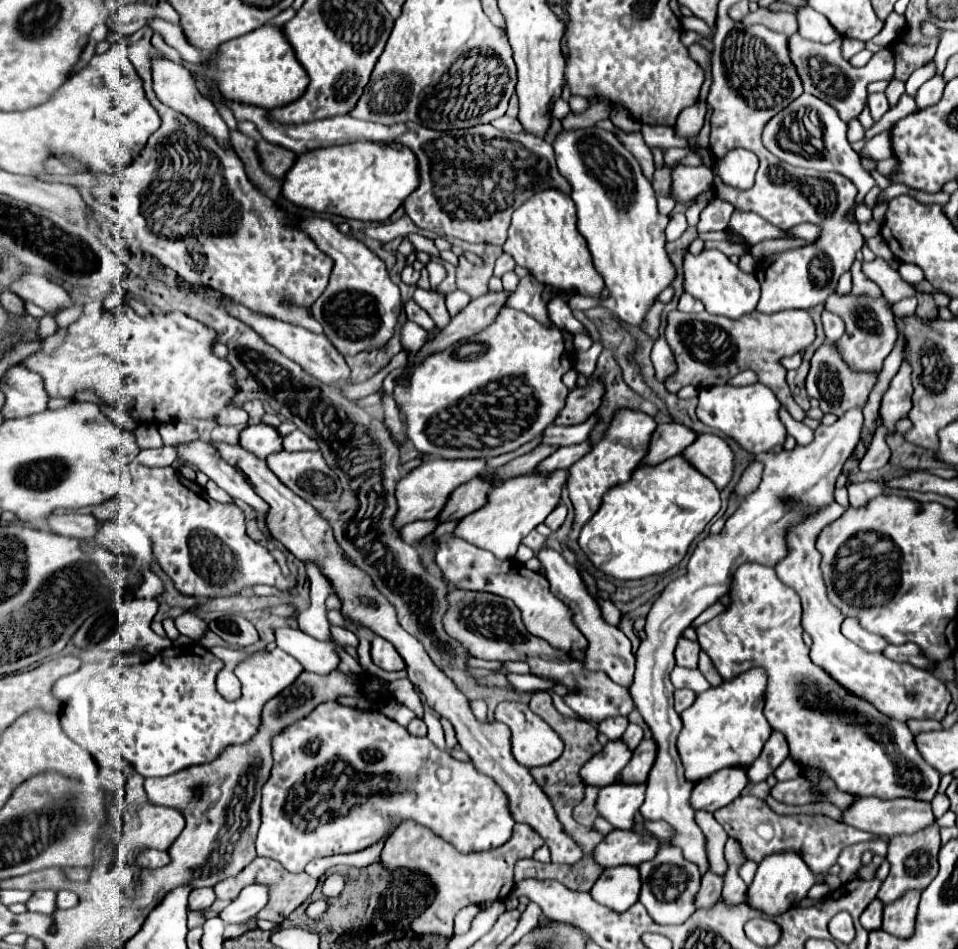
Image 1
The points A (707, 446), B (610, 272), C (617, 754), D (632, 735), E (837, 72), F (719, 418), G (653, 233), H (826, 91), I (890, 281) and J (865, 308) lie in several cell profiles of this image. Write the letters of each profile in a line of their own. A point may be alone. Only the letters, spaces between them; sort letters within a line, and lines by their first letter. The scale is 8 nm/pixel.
A
B G
C
D
E H
F
I
J

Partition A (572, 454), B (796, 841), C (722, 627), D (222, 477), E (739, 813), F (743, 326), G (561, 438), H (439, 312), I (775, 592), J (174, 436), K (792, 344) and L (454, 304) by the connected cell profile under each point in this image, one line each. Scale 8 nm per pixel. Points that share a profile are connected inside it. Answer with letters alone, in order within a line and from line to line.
A
B E
C I
D
F K
G
H
J
L

